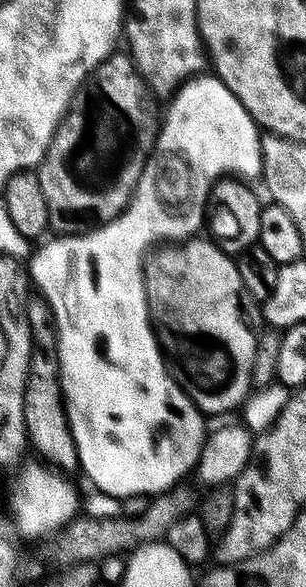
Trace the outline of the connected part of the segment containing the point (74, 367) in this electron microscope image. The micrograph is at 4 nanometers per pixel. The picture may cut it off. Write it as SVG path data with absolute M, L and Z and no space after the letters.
M197 76L189 78L175 94L171 95L168 106L168 114L163 119L160 127L160 135L156 138L156 148L152 155L148 157L148 162L144 165L144 171L140 177L140 183L132 193L132 201L114 220L105 222L102 226L97 226L94 230L88 230L85 234L66 234L53 237L53 242L48 242L45 246L37 245L30 258L30 282L33 287L38 289L39 297L48 301L48 306L52 309L52 314L56 317L56 350L60 354L60 387L64 393L64 410L68 414L70 432L74 436L74 444L78 448L79 469L84 470L84 474L93 482L95 489L109 496L123 500L135 494L146 494L155 496L161 491L169 490L172 486L181 481L182 476L188 469L190 471L197 465L200 459L200 452L206 439L206 429L204 430L205 419L201 411L197 410L191 398L185 394L184 389L177 384L172 376L169 363L160 355L160 346L156 343L157 331L148 312L148 297L144 291L144 264L146 255L153 248L161 244L175 244L183 242L201 233L202 227L206 222L206 207L210 202L210 191L217 182L225 176L235 176L240 180L259 179L264 173L262 164L262 152L260 151L261 131L258 129L255 120L242 108L242 104L226 88L226 84L215 76Z

